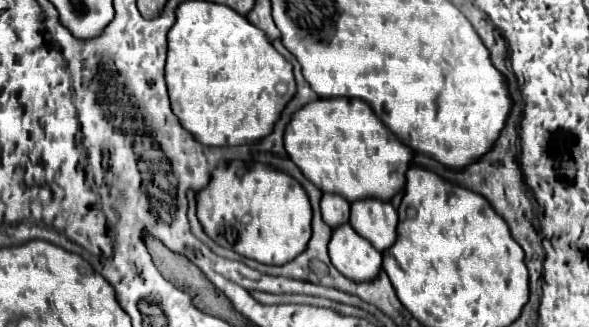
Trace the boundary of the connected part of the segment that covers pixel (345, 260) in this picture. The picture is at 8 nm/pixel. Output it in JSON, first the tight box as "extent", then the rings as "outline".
{"extent":[328,224,382,282],"outline":[[[346,224],[342,228],[336,228],[332,232],[332,240],[328,244],[328,252],[330,252],[330,260],[336,266],[336,270],[342,276],[346,276],[346,278],[350,278],[354,282],[372,282],[382,272],[382,254],[366,238],[358,236],[354,232],[354,228],[350,228],[350,224]]]}

